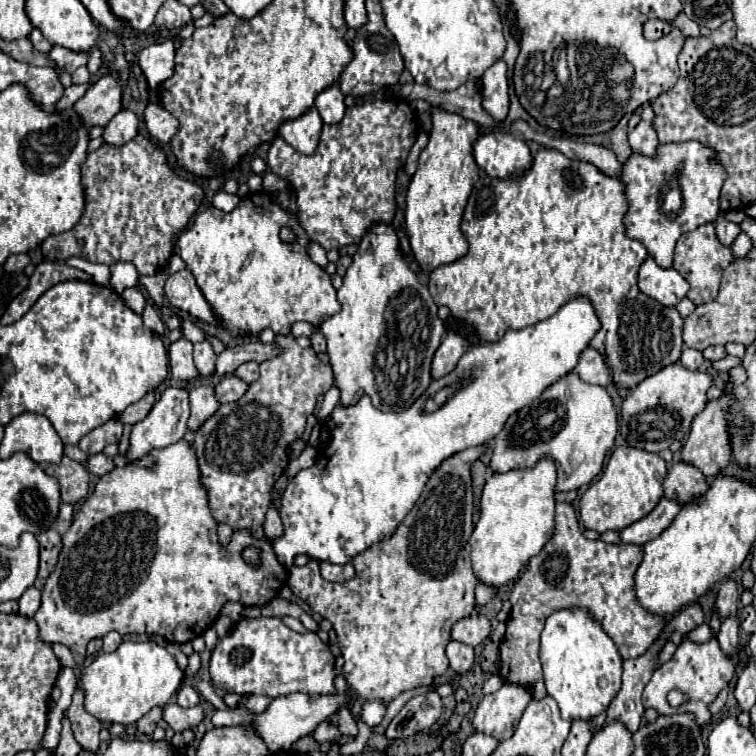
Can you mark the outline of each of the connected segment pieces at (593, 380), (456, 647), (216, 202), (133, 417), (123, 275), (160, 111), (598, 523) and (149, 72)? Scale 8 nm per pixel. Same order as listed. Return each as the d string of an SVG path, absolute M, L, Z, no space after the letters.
M587 348L581 354L581 360L573 372L577 372L589 384L599 384L599 386L613 384L613 374L605 362L605 356L601 352L597 352L595 348Z
M451 640L447 644L447 658L449 658L449 666L455 674L463 674L467 672L473 662L475 662L475 652L471 646L467 644L461 644L457 640Z
M219 190L219 192L213 196L213 206L219 208L219 210L223 210L223 212L231 212L237 204L239 204L239 196L237 196L237 194L229 194L229 192Z
M149 392L149 394L143 396L139 402L131 404L131 406L119 416L119 420L121 420L123 424L137 424L139 420L143 420L143 418L151 412L153 404L155 404L155 394Z
M115 262L111 264L111 288L121 294L125 288L137 288L139 286L139 272L133 264L127 262Z
M149 104L145 108L145 124L149 134L161 144L169 144L175 132L179 132L179 120L175 120L171 112L167 112L163 106L157 104Z
M617 446L603 474L581 496L579 516L583 520L583 526L599 534L607 530L621 532L633 522L645 518L663 496L665 472L667 472L667 464L659 458L659 454L651 454L631 446Z
M173 40L157 42L153 46L147 46L141 52L139 66L141 66L143 74L147 76L149 88L157 88L159 84L163 84L165 80L169 80L173 76L173 70L175 70L173 58L175 58Z

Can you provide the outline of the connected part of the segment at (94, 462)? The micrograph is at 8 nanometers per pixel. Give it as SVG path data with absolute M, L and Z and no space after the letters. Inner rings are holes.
M99 452L99 454L95 454L95 456L89 456L87 468L89 468L91 474L95 474L95 476L103 476L103 474L111 472L111 470L115 468L115 464L113 464L113 460L111 460L109 456L105 456L103 452Z

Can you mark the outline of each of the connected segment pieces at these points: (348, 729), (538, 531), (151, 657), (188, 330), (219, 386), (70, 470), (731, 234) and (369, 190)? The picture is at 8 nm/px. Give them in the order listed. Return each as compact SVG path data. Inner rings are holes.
M345 708L341 710L341 712L337 712L337 714L333 714L331 718L339 718L337 720L337 728L341 730L341 734L343 736L357 736L357 724L355 724L355 720L353 720L353 716L351 716L351 712L347 712Z
M539 460L533 468L515 468L511 472L495 472L487 478L481 496L481 518L471 534L471 562L479 580L491 586L501 586L519 576L529 558L539 554L555 530L555 482L557 466L553 460Z
M123 642L111 654L99 652L95 660L83 670L81 676L81 688L85 692L85 710L101 722L125 724L125 726L135 724L155 706L167 706L173 700L175 692L181 688L181 682L183 682L183 670L177 666L175 658L155 642Z
M183 320L181 322L181 328L183 328L187 340L191 340L191 342L203 342L205 340L205 332L197 324L193 324L189 320Z
M235 374L225 376L225 378L221 378L221 380L217 380L217 382L215 382L217 400L219 400L221 404L239 400L239 398L247 392L247 388L249 388L249 384L247 384L247 382L243 382L243 380L239 380L239 376L235 376Z
M63 458L61 464L49 464L45 468L49 476L55 476L61 486L61 502L63 504L79 504L89 496L89 472L75 460Z
M719 216L719 220L715 220L715 230L717 230L717 238L719 238L719 242L721 242L723 246L727 246L727 248L735 242L735 238L737 238L739 232L741 232L739 224L727 222L727 220L723 220L721 216Z
M363 100L345 110L339 124L323 126L313 154L301 154L279 134L267 150L267 166L296 194L297 216L309 238L327 252L359 244L371 224L391 224L395 214L395 174L417 140L413 110L399 100Z

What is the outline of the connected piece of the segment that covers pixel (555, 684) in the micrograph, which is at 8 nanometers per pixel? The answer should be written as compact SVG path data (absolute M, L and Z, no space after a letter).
M561 608L555 610L547 620L545 628L541 632L541 664L543 664L543 676L545 676L545 688L547 694L555 698L561 716L569 720L591 720L599 716L615 698L615 694L621 688L621 656L603 626L591 616L589 608Z

